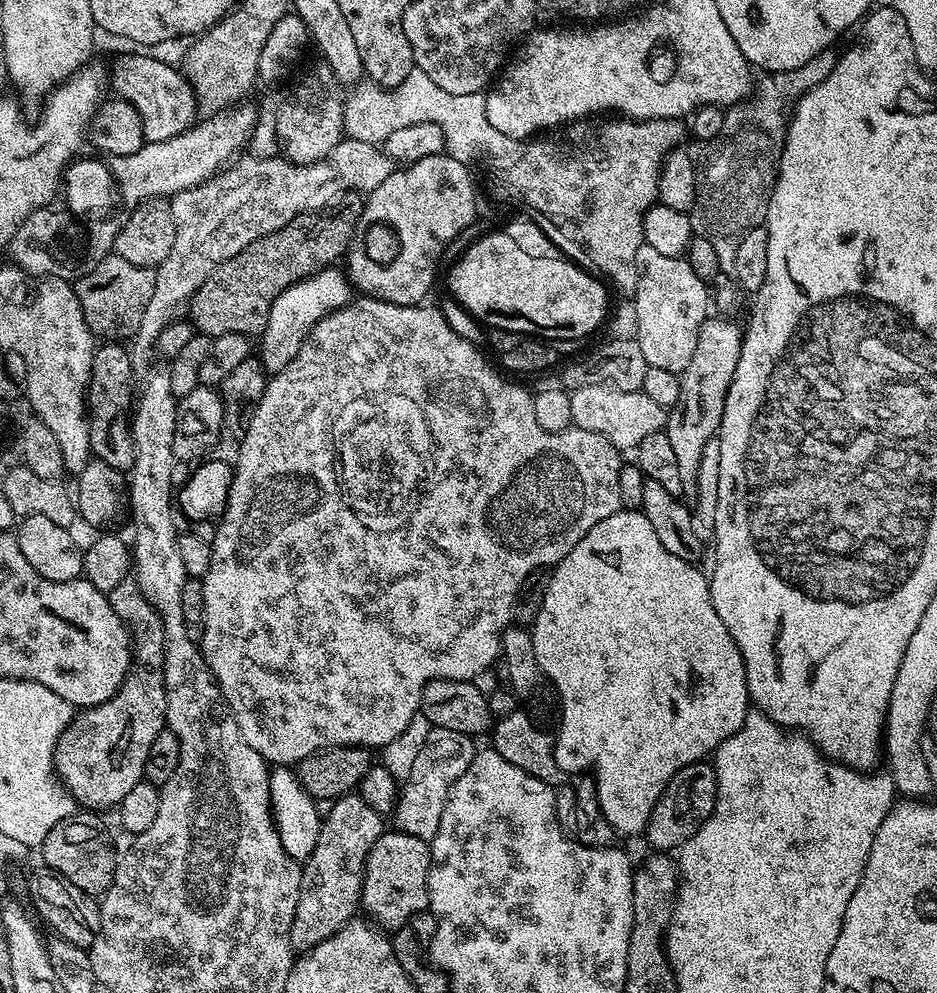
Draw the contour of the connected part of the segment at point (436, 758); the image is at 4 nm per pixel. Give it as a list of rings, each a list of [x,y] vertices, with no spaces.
[[[429,727],[428,737],[418,753],[418,758],[410,770],[410,778],[402,782],[394,809],[396,816],[395,831],[414,834],[414,838],[422,838],[431,842],[438,834],[438,822],[442,822],[442,810],[446,810],[446,802],[454,782],[466,774],[466,766],[470,766],[478,748],[473,737],[458,734],[458,730],[442,730]]]

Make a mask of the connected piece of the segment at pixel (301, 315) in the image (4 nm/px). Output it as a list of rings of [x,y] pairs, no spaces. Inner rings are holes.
[[[336,266],[323,268],[318,274],[298,281],[274,298],[274,306],[270,306],[270,318],[266,318],[266,330],[258,337],[258,359],[265,372],[275,374],[286,370],[286,366],[294,362],[298,350],[302,350],[302,342],[317,322],[331,312],[345,308],[353,299],[354,289],[345,273],[338,269]]]

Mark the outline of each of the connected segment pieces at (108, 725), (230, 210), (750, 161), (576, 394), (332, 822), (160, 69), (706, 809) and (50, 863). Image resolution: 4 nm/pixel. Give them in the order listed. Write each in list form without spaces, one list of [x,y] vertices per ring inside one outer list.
[[[125,582],[107,592],[108,601],[118,614],[120,621],[128,627],[132,642],[132,666],[122,686],[106,702],[93,708],[77,711],[72,722],[56,743],[54,772],[59,783],[64,785],[72,799],[81,809],[93,808],[100,812],[103,808],[115,809],[144,780],[146,754],[150,754],[150,746],[159,732],[166,728],[166,686],[164,685],[164,655],[166,654],[166,630],[162,626],[162,618],[158,610],[142,594],[135,582]]]
[[[341,138],[330,154],[309,164],[293,164],[271,156],[241,155],[206,182],[171,197],[176,227],[174,250],[154,270],[154,294],[150,294],[150,306],[146,306],[146,314],[142,314],[142,322],[130,344],[133,373],[140,374],[151,360],[152,352],[154,356],[156,339],[170,323],[171,312],[179,304],[191,301],[202,282],[222,262],[234,258],[238,250],[246,250],[250,242],[282,230],[294,218],[326,206],[343,192],[373,192],[390,178],[393,170],[394,162],[377,145]]]
[[[829,50],[820,52],[814,58],[810,58],[810,62],[806,62],[802,66],[798,66],[794,70],[786,70],[785,72],[769,72],[759,77],[758,83],[755,85],[754,91],[749,95],[748,99],[731,105],[725,111],[724,121],[722,122],[722,130],[715,136],[715,138],[707,145],[708,153],[704,156],[704,161],[701,159],[698,164],[698,171],[696,174],[696,201],[690,213],[692,221],[693,233],[702,238],[706,238],[706,242],[710,242],[710,246],[714,246],[714,251],[718,254],[718,262],[721,269],[730,270],[734,266],[734,254],[738,254],[738,242],[746,234],[750,234],[750,230],[761,227],[768,219],[768,207],[770,206],[770,198],[772,191],[776,185],[776,176],[780,173],[780,159],[782,158],[782,150],[784,149],[784,139],[788,136],[788,121],[792,114],[792,109],[795,108],[798,101],[804,97],[814,86],[822,83],[826,77],[834,70],[838,56],[835,51]]]
[[[595,384],[571,389],[569,400],[572,424],[575,427],[602,434],[602,438],[621,450],[636,449],[642,438],[665,431],[668,422],[669,409],[658,406],[658,402],[646,398],[642,391],[627,392],[611,388],[609,384]]]
[[[359,794],[342,796],[329,808],[332,809],[323,817],[318,842],[303,861],[298,906],[288,931],[293,949],[300,954],[326,942],[326,938],[352,923],[360,908],[366,858],[374,842],[386,831],[385,817],[366,806]]]
[[[136,50],[133,56],[120,56],[110,64],[110,88],[119,99],[130,102],[142,118],[142,134],[149,144],[166,142],[187,132],[198,120],[196,95],[179,67],[167,64],[156,56],[143,56]]]
[[[697,762],[686,766],[682,770],[678,770],[678,774],[674,774],[674,778],[670,778],[670,782],[666,786],[666,790],[658,798],[658,802],[654,806],[654,810],[648,819],[648,825],[643,830],[643,839],[648,839],[649,849],[655,850],[660,854],[668,854],[673,850],[683,848],[684,843],[689,840],[692,835],[702,826],[702,822],[706,818],[710,818],[710,814],[714,810],[714,802],[716,801],[716,769],[711,763]]]
[[[77,818],[54,826],[50,834],[46,834],[42,851],[44,851],[43,863],[52,871],[58,873],[66,882],[78,886],[88,896],[93,898],[103,897],[112,884],[116,873],[116,861],[118,852],[112,849],[112,844],[92,824],[83,824]]]

